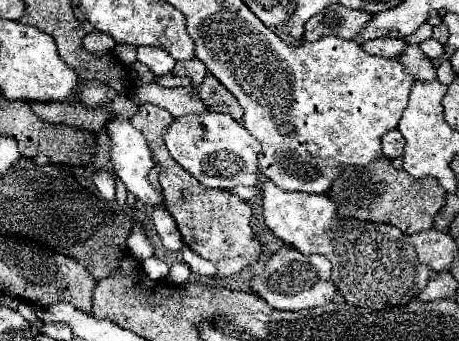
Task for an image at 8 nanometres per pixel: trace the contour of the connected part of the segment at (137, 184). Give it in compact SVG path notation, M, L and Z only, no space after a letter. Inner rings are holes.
M115 118L113 122L109 122L106 129L109 133L109 160L113 160L113 168L127 186L127 190L133 192L139 200L143 200L147 204L157 204L159 200L163 200L163 196L157 194L153 190L153 186L147 182L147 174L155 164L153 164L152 153L143 134L134 128L128 119L121 118Z

